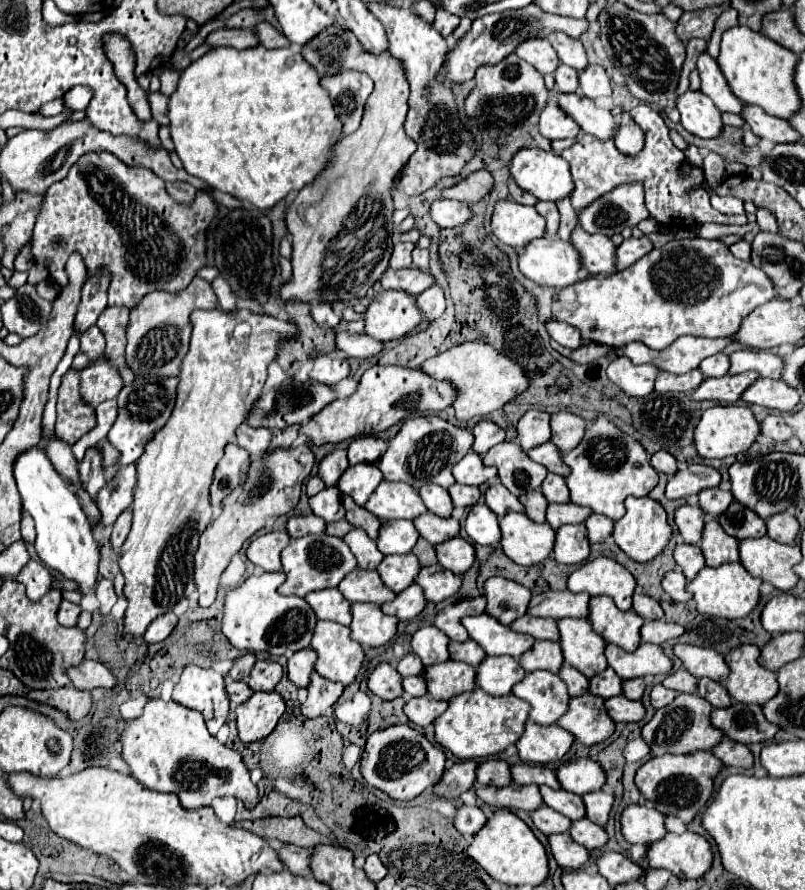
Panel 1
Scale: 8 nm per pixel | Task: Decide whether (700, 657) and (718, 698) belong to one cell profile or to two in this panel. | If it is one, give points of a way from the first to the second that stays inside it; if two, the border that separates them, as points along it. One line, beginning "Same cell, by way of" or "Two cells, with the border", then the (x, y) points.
Two cells, with the border (698, 680), (702, 678), (709, 678), (713, 681), (717, 681), (717, 683), (722, 683), (725, 685)

